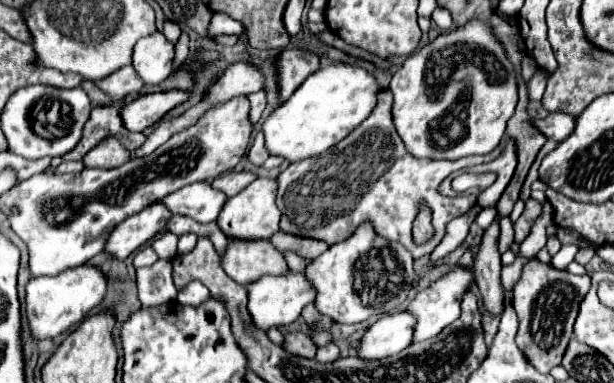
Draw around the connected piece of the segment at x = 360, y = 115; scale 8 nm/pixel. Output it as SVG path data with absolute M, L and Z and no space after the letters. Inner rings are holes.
M330 64L320 68L296 88L288 102L268 116L264 122L266 148L270 154L284 156L288 162L318 156L344 140L372 114L382 90L384 88L376 82L376 78L360 66Z

